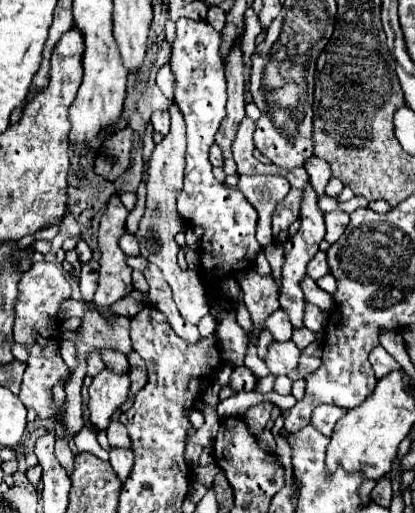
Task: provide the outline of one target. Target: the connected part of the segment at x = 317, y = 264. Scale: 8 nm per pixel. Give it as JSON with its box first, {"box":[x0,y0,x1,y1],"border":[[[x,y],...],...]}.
{"box":[306,252,328,280],"border":[[[318,252],[318,254],[308,262],[306,274],[312,276],[314,280],[318,280],[318,278],[322,278],[322,276],[328,274],[328,262],[326,262],[326,254],[324,254],[324,252]]]}

